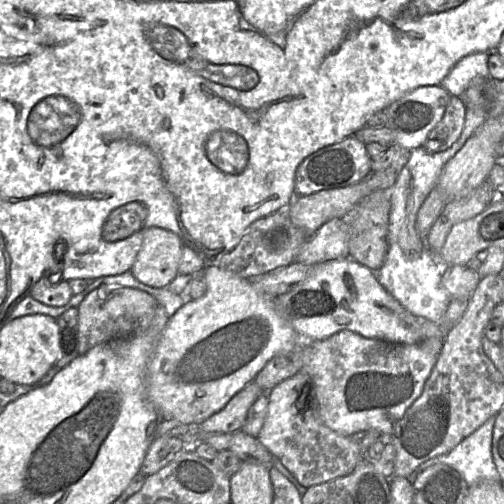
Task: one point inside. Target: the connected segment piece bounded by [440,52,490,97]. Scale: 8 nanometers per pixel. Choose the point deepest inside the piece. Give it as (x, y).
(459, 77)

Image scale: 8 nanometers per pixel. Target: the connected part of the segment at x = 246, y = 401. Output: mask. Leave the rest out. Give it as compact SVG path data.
M253 380L234 395L223 409L211 415L197 427L203 433L233 433L241 429L249 409L263 393L265 393L263 389Z

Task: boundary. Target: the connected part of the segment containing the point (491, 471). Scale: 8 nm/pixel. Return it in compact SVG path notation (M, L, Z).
M495 416L487 419L450 452L422 463L407 479L412 484L416 476L434 464L445 464L457 470L467 485L482 481L500 482L500 475L493 461L492 436Z

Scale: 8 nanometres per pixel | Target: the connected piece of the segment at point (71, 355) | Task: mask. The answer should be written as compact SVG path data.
M72 307L57 318L60 328L60 356L47 372L57 374L78 355L78 308Z

